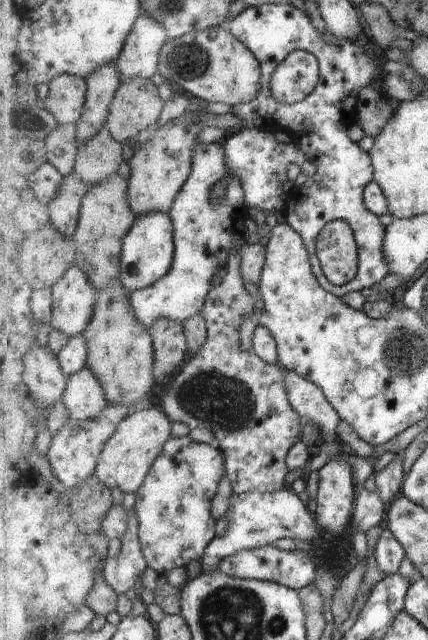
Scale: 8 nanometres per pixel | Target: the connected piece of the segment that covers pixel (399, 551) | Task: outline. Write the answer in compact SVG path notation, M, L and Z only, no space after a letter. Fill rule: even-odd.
M387 527L375 548L377 565L386 576L397 574L404 563L404 559L409 557L403 543L394 535L394 532Z

